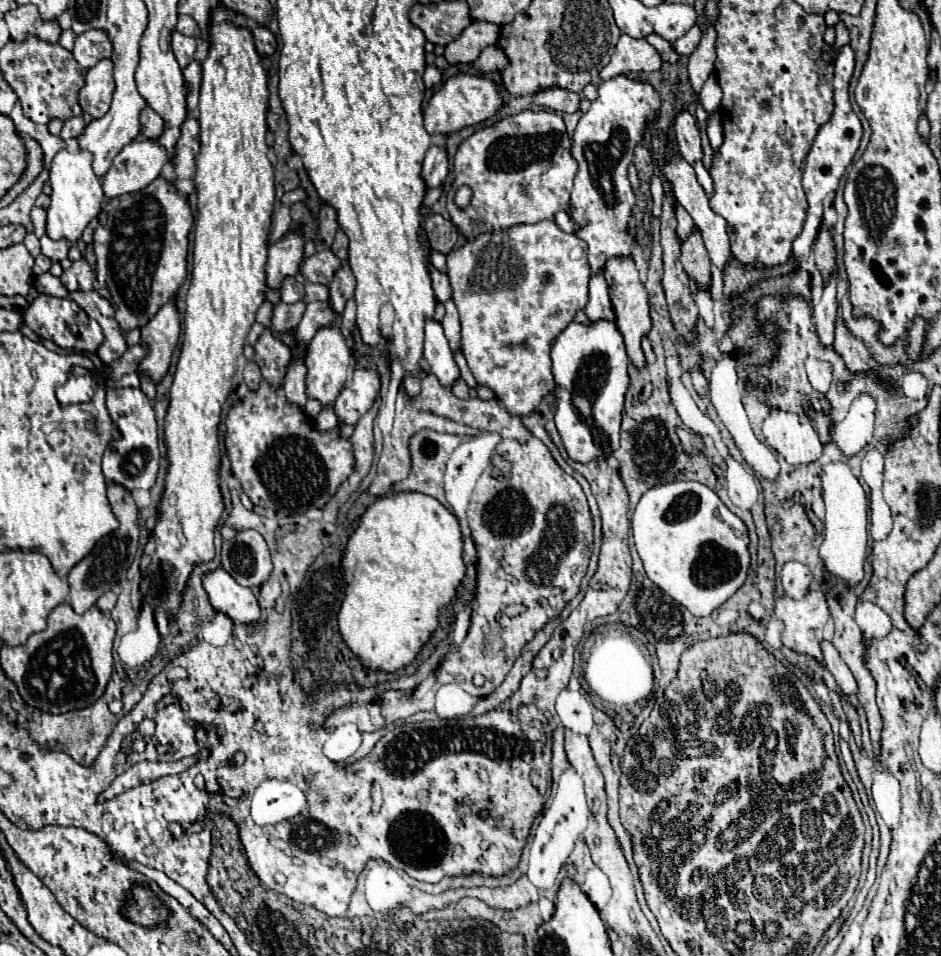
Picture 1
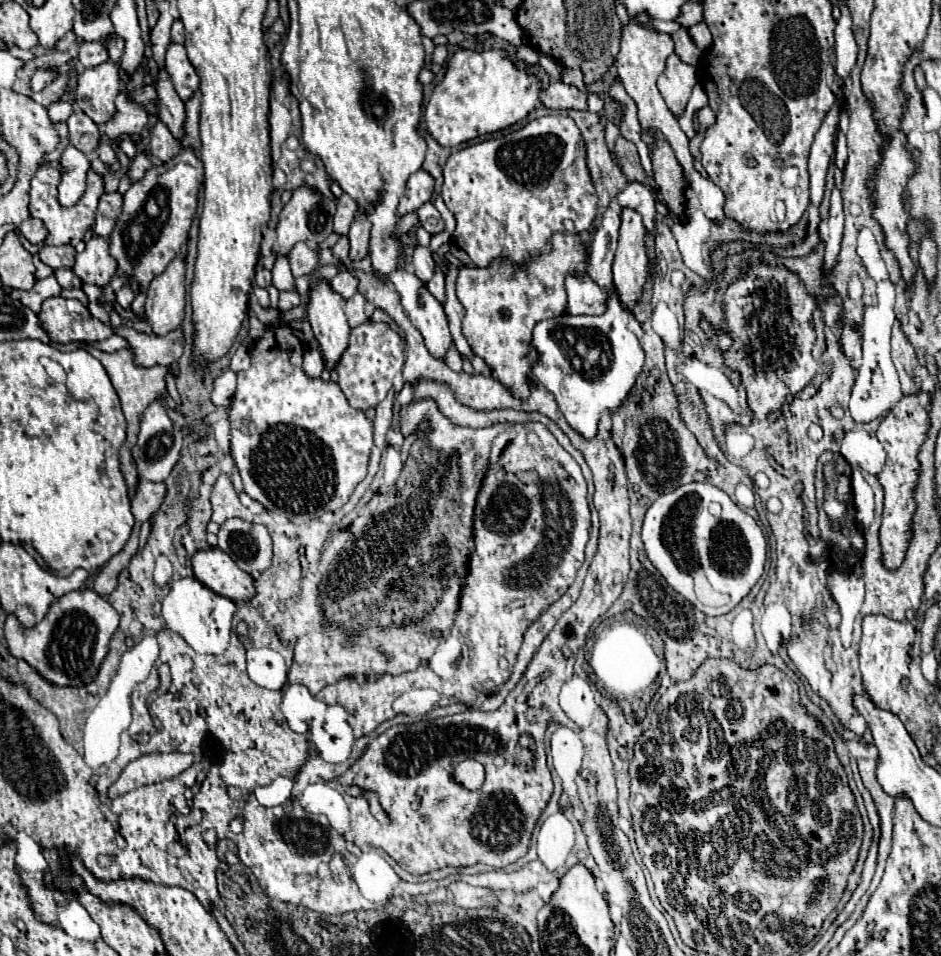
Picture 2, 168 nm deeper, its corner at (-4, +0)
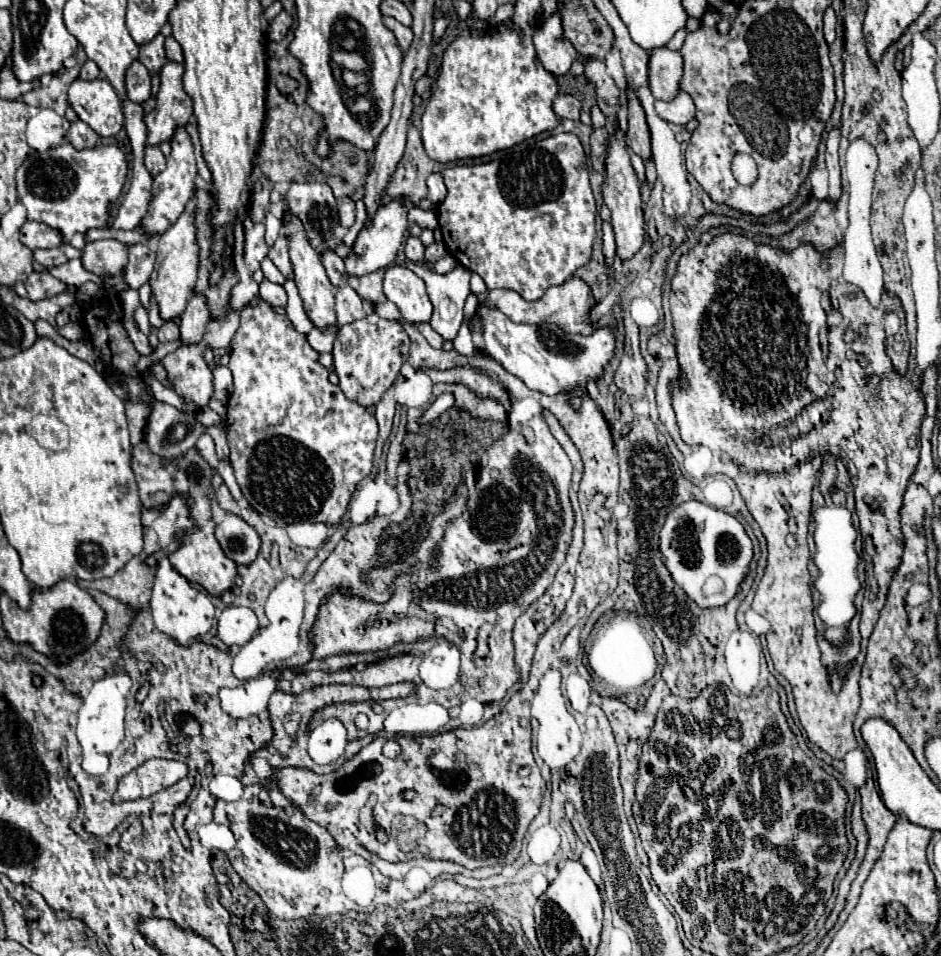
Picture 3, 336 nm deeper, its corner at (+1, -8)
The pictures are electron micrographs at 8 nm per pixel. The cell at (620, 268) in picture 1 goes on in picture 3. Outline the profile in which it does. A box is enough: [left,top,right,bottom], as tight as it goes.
[601,126,645,260]

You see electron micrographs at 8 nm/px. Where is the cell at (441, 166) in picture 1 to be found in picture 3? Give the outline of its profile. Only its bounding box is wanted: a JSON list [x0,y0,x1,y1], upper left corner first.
[345,198,409,276]

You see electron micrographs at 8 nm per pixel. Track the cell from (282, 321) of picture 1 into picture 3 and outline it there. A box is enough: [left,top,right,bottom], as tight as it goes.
[259,280,287,306]

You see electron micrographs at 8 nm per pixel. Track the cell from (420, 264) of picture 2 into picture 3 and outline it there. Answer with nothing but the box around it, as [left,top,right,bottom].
[405,236,425,262]

